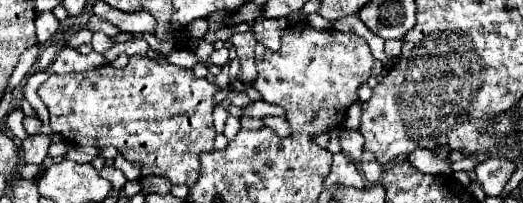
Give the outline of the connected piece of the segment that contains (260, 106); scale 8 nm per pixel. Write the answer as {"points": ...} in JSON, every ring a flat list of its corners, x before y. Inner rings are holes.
{"points":[[252,101,248,107,242,109,244,117,266,117,266,115,284,115,284,109,276,105,268,105,264,101]]}

